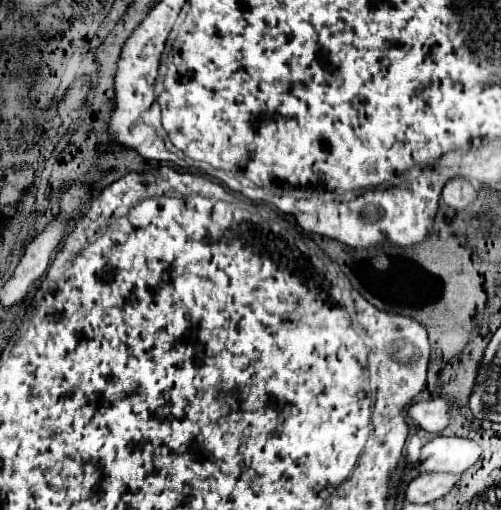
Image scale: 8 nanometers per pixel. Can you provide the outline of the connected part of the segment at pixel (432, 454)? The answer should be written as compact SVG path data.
M437 436L421 448L419 472L461 472L481 458L481 446L471 438Z

